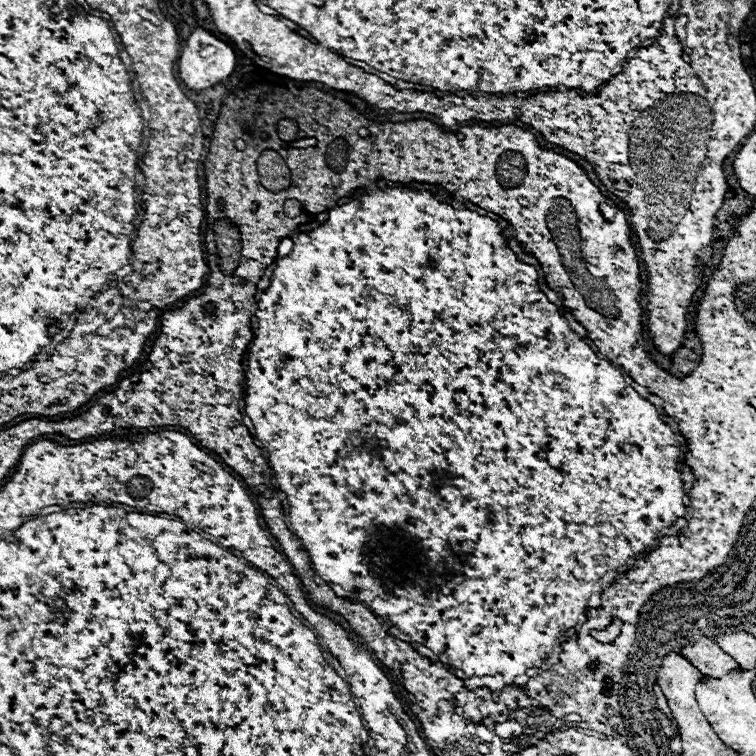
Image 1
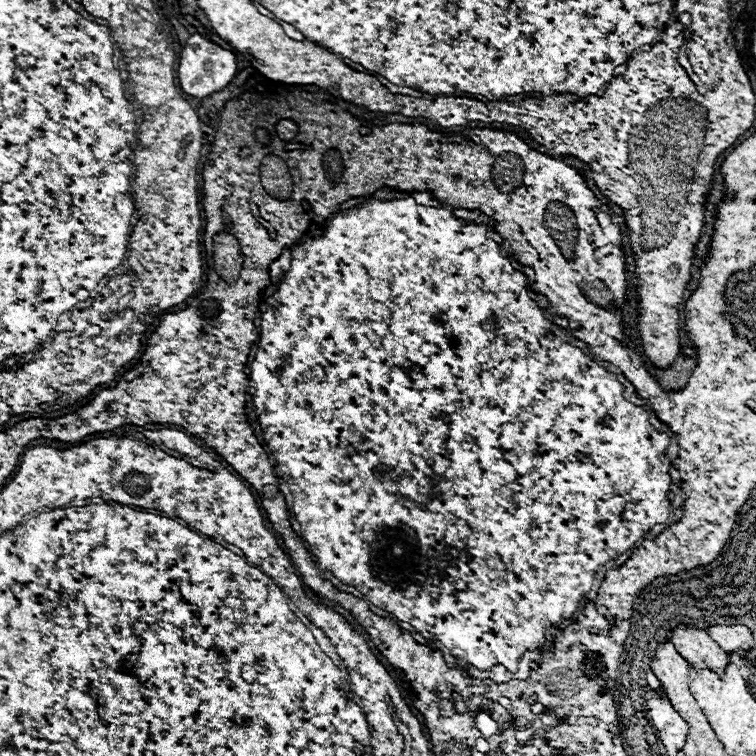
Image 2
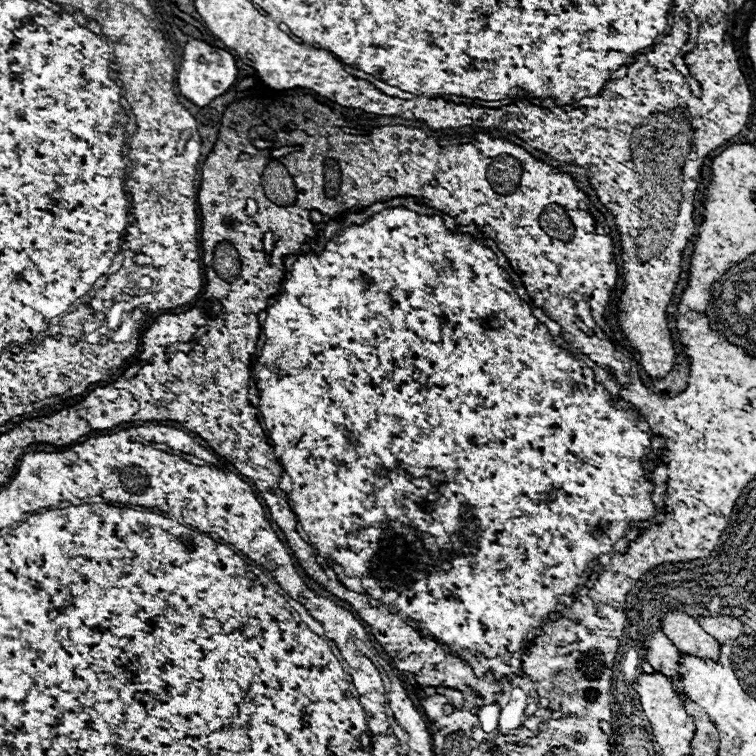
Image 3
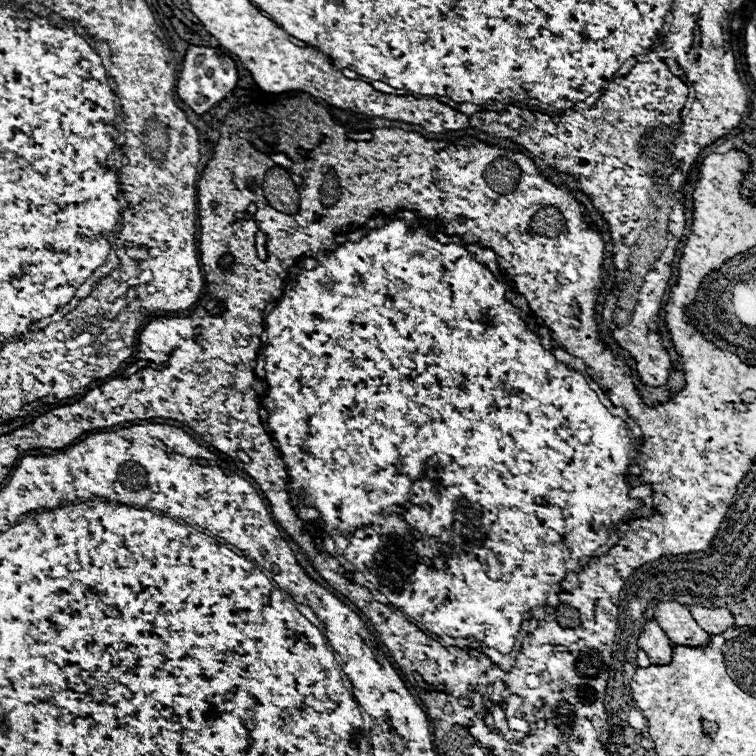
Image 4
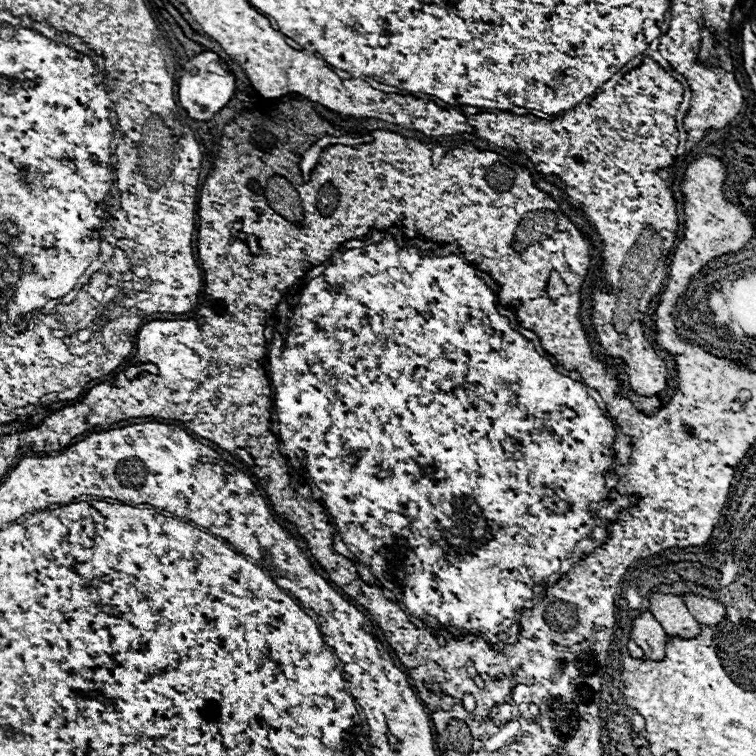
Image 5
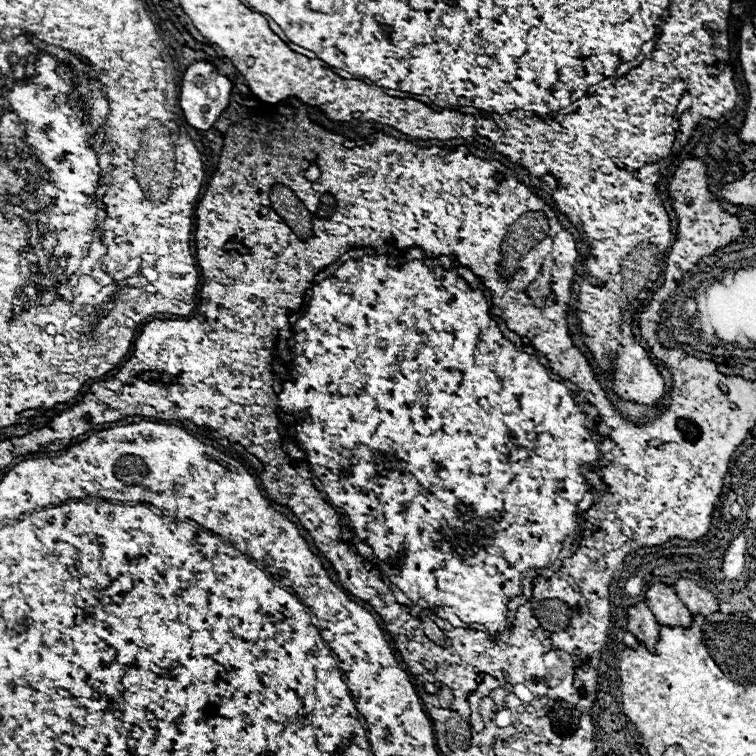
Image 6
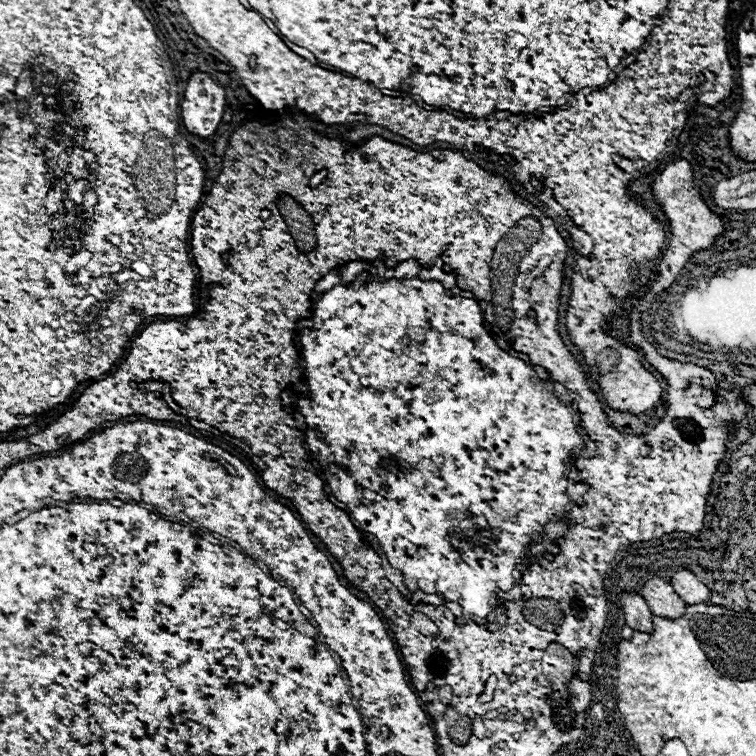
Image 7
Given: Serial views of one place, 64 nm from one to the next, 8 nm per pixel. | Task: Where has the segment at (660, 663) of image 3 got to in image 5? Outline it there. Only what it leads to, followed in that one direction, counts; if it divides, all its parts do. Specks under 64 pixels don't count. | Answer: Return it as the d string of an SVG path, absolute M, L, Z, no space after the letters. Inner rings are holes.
M646 610L634 620L632 628L634 642L644 650L650 660L664 660L666 656L666 632L656 622L656 618Z

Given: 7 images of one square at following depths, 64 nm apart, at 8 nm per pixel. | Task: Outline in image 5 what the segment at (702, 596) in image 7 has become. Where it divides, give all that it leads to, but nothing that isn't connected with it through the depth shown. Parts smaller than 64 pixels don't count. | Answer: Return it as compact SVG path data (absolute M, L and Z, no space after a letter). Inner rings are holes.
M686 594L684 604L690 610L690 614L694 616L694 620L698 620L702 626L710 626L710 628L718 626L726 618L726 608L716 600Z

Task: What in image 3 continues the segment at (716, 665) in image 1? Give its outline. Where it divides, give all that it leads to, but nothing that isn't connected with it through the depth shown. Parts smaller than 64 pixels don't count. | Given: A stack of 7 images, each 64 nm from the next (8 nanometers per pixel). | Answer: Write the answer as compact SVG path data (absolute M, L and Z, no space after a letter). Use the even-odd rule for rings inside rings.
M668 612L662 622L662 632L666 632L666 636L680 652L698 658L720 660L720 644L710 634L706 634L694 618L686 614Z

